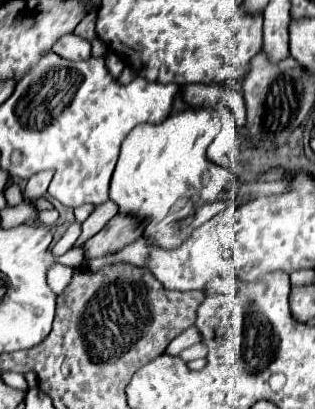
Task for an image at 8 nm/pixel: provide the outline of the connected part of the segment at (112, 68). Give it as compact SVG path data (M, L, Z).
M108 54L106 66L108 66L108 72L112 74L112 78L118 78L120 72L124 70L124 64L122 64L122 60L120 60L116 54Z

